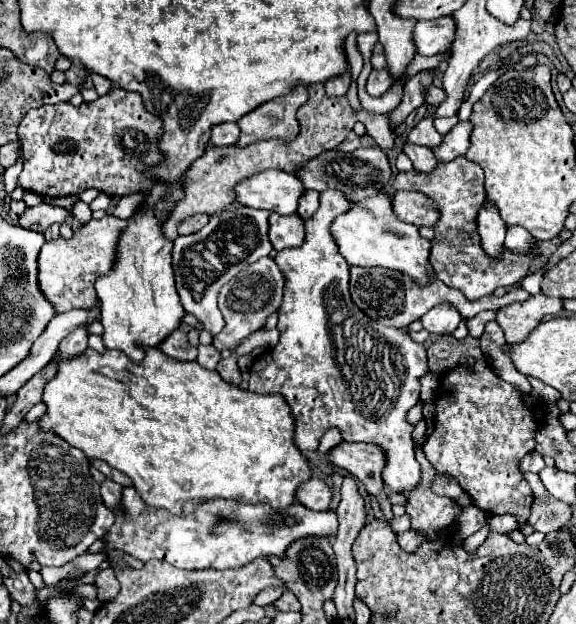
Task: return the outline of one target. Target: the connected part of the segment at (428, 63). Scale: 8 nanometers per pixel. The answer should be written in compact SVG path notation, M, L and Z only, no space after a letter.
M450 51L438 53L431 57L417 54L413 59L413 63L409 65L407 71L405 72L405 75L403 76L412 77L413 75L416 75L421 71L432 70L436 68L441 61L448 61L450 56L451 56Z

